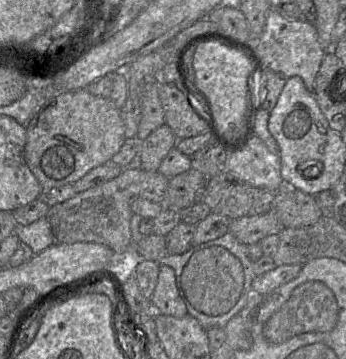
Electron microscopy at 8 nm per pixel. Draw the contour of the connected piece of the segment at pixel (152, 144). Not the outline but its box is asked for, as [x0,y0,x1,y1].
[140,124,177,171]

